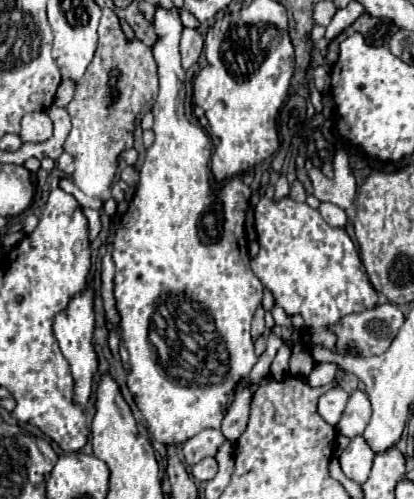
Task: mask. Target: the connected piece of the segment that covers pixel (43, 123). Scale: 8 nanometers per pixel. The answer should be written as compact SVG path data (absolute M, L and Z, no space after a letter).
M32 112L22 118L22 142L44 142L52 136L52 120L46 112Z

